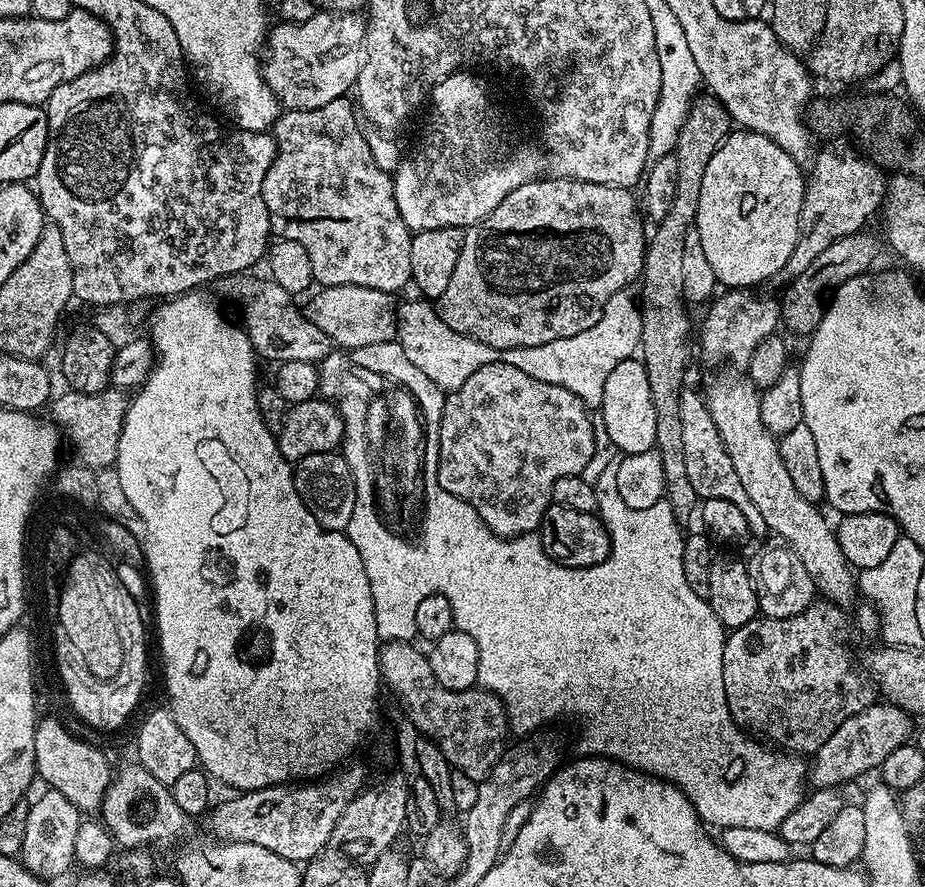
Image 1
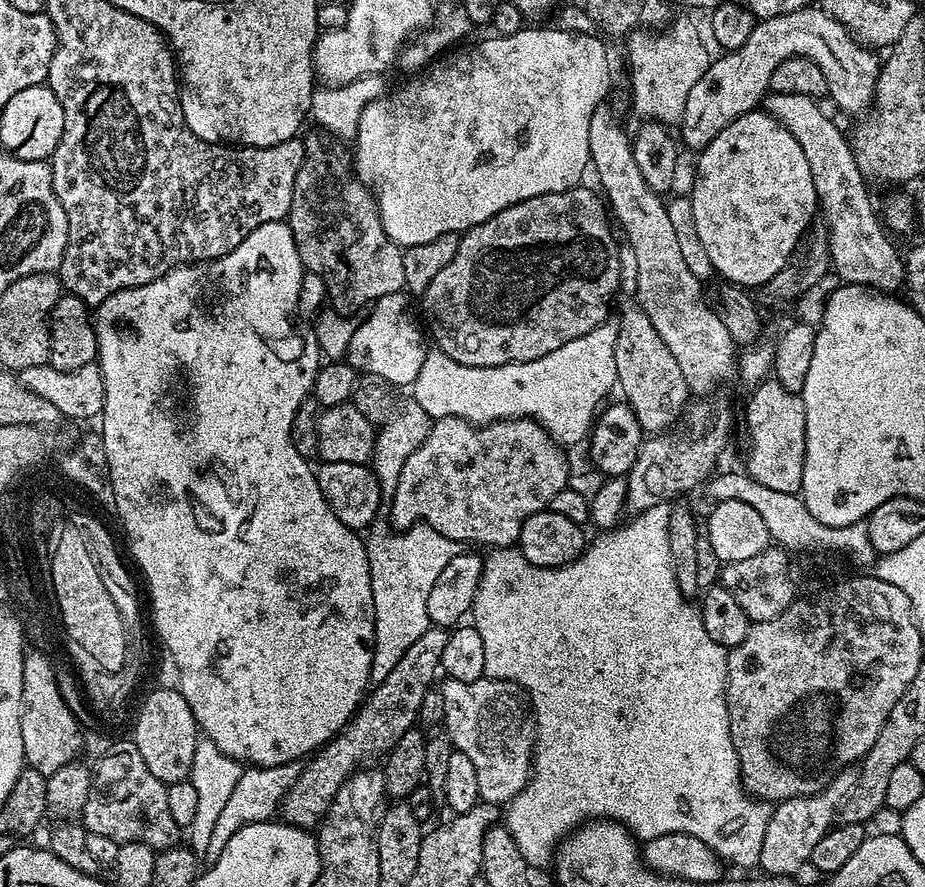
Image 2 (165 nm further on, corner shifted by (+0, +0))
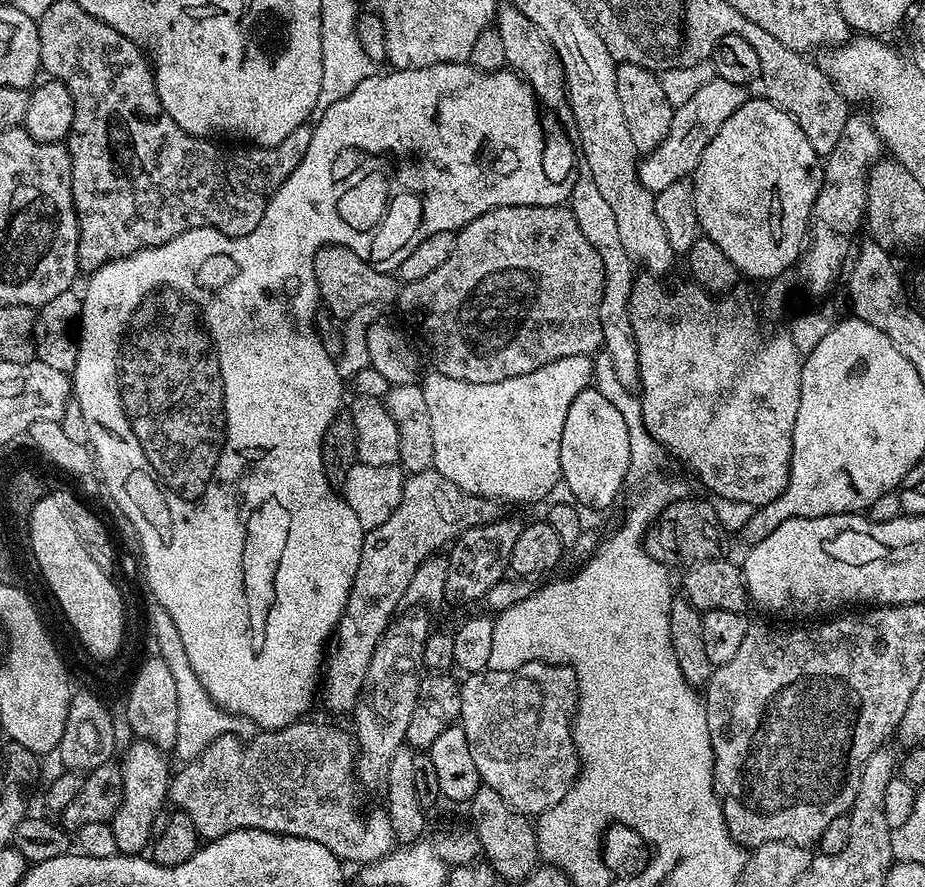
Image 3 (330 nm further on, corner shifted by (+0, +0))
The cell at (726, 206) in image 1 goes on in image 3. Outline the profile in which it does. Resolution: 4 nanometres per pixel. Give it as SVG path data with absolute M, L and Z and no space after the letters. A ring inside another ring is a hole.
M767 98L745 99L744 104L726 118L722 130L714 134L710 146L702 150L702 158L691 177L700 231L718 245L730 262L734 262L741 277L753 276L761 282L772 280L801 259L808 220L812 217L812 207L823 177L822 158L814 146L810 146L806 134L802 134L802 126Z

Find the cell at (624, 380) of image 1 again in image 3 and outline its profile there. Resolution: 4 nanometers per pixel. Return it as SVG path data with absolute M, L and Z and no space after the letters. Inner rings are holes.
M596 387L582 390L582 394L570 402L566 426L562 426L560 475L570 488L571 499L586 508L608 510L619 498L631 464L634 464L634 457L630 454L629 431L617 407L602 398Z

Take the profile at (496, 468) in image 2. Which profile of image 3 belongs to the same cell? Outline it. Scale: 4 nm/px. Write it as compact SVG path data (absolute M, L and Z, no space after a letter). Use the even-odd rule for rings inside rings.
M435 470L414 472L405 479L402 502L398 502L398 510L394 510L394 514L390 514L390 518L386 518L382 526L367 529L364 534L362 554L358 558L358 574L354 574L354 586L346 602L346 610L336 624L334 639L327 649L326 663L322 668L322 704L324 700L330 711L348 714L355 708L362 690L362 682L366 678L366 670L370 670L370 658L374 658L378 642L397 615L396 607L404 604L406 590L421 564L433 554L439 553L436 551L443 544L451 545L466 530L500 519L500 508L501 505L497 501L486 496L471 496L470 493L454 486L450 478Z

